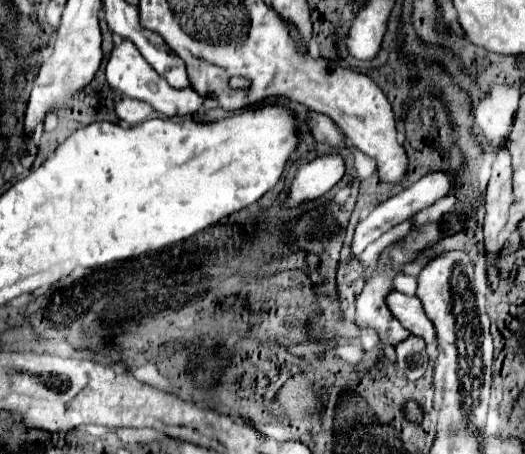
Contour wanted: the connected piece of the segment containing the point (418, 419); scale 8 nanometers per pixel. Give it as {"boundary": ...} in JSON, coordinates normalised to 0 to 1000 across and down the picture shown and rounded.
{"boundary":[[[773,883],[770,896],[766,896],[766,914],[777,932],[785,936],[804,936],[804,923],[808,923],[808,901],[792,888],[792,883]]]}

